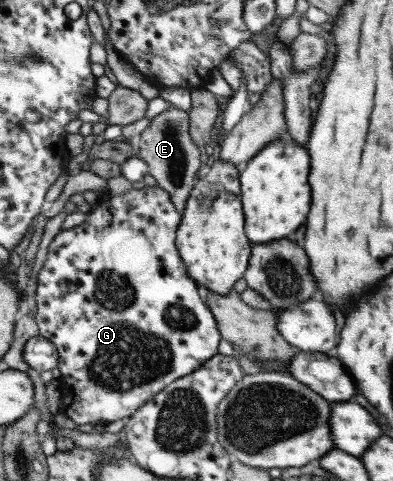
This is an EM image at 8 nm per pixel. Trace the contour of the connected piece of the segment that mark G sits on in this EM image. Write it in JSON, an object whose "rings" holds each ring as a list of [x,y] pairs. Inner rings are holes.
{"rings":[[[158,185],[144,187],[141,190],[131,189],[115,197],[104,196],[101,203],[86,216],[83,223],[60,232],[48,246],[46,261],[38,274],[35,317],[40,334],[53,341],[59,351],[57,367],[61,371],[60,386],[63,393],[61,410],[81,429],[133,417],[134,412],[150,402],[156,394],[165,390],[171,383],[197,371],[207,360],[219,354],[222,332],[219,330],[218,320],[210,305],[201,300],[201,294],[197,292],[198,284],[190,275],[179,250],[178,231],[183,217],[171,198],[171,194]]]}

